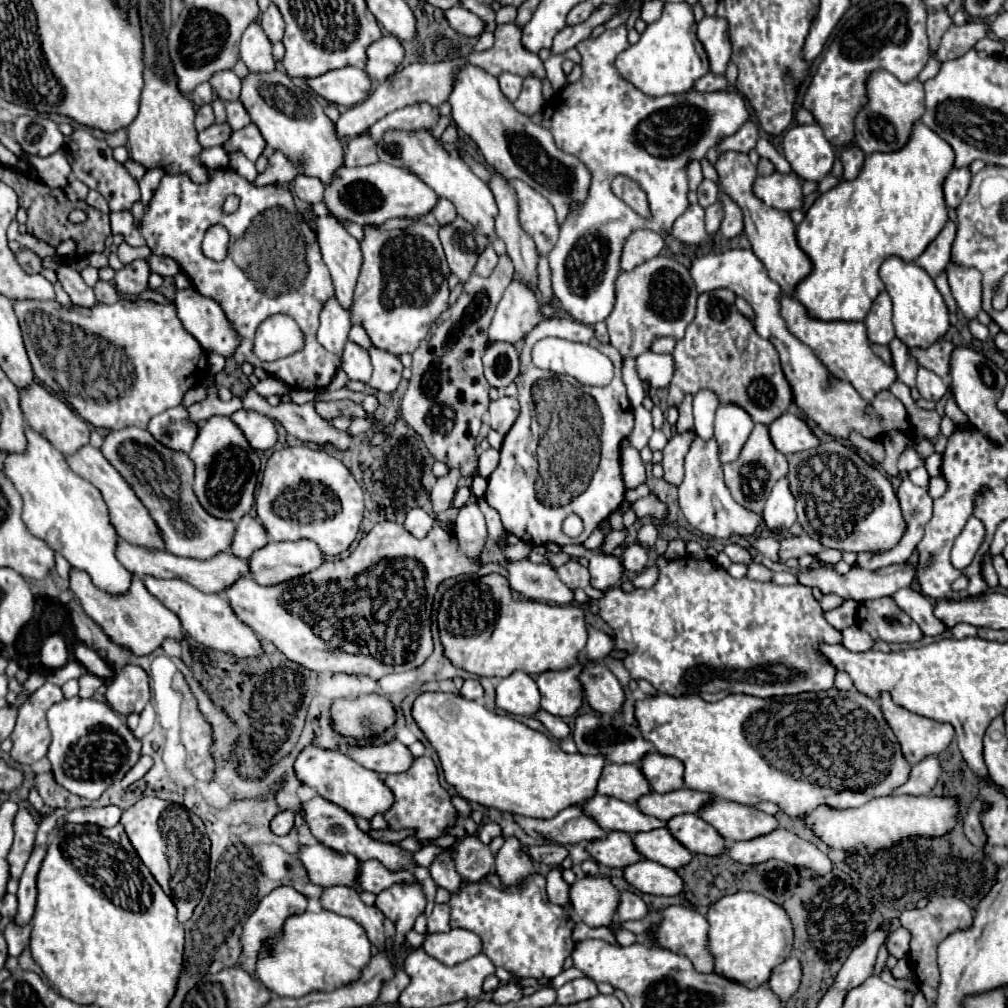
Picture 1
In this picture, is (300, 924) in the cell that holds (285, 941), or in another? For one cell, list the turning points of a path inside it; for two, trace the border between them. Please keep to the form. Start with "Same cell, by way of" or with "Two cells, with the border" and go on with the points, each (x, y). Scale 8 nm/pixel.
Same cell, by way of (290, 935)

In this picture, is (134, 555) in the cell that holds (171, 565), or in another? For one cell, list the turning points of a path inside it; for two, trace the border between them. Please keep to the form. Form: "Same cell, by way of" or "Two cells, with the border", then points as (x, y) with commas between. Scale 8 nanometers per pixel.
Same cell, by way of (153, 561)

